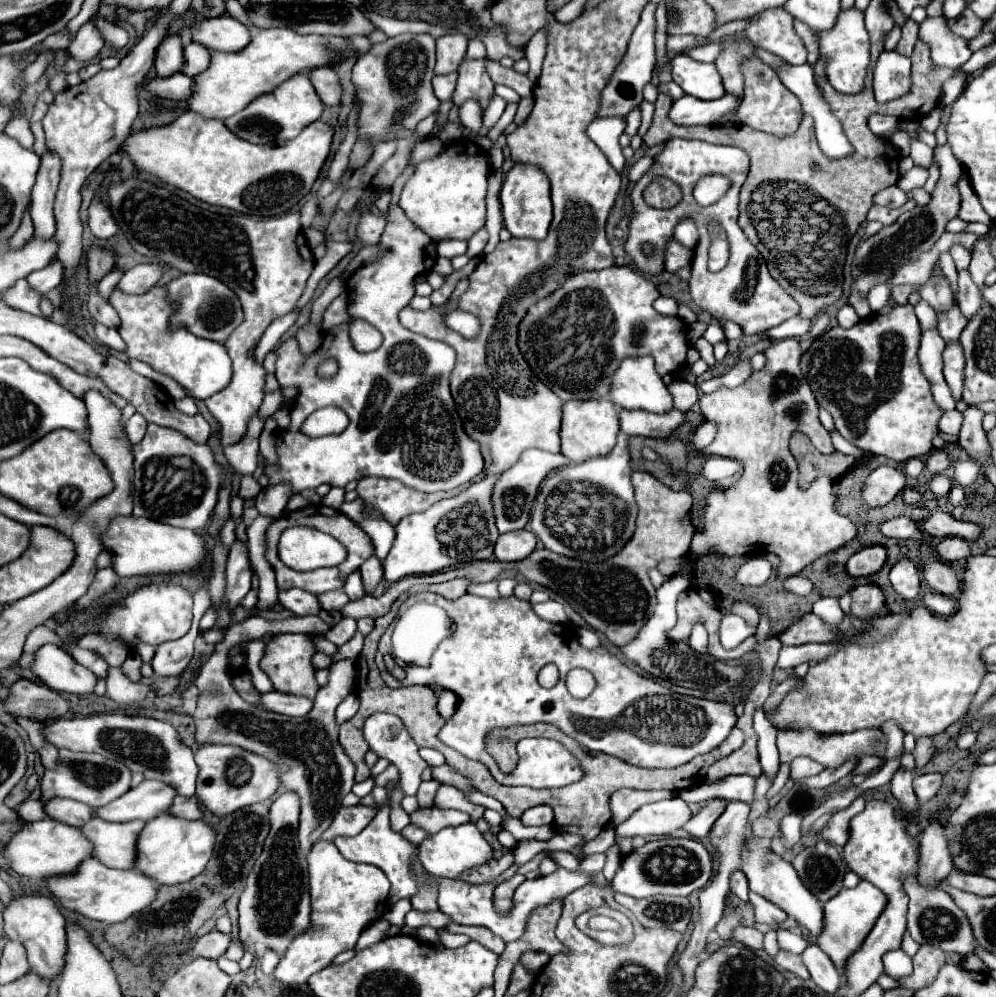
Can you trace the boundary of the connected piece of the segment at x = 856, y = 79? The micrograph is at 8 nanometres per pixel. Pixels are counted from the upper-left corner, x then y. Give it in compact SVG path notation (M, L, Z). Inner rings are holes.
M849 9L839 13L836 24L828 32L815 33L819 37L820 58L829 59L827 73L835 75L833 85L839 93L857 93L863 87L869 65L869 35L863 23L863 13Z

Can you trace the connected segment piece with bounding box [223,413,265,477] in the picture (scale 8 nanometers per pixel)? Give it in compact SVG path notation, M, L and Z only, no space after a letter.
M255 413L245 439L241 439L241 443L235 443L233 447L225 447L223 453L227 457L227 463L235 469L235 473L239 477L243 475L251 475L257 469L259 463L259 435L263 429L263 419Z

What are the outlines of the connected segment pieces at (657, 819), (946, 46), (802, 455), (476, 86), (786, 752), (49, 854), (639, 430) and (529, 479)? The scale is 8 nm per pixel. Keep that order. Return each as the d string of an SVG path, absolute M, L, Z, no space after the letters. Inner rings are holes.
M681 797L659 801L651 805L643 805L637 809L627 821L615 827L615 833L621 839L635 835L669 835L683 827L683 823L691 817L691 809Z
M927 17L919 25L919 35L923 41L931 45L931 61L935 67L947 67L957 71L971 57L971 49L967 47L967 41L955 37L947 29L945 17Z
M801 433L791 437L791 451L799 465L799 483L801 487L807 487L817 477L829 477L839 479L847 473L847 469L853 465L851 455L843 455L839 451L823 455L815 447L811 447L809 439Z
M465 57L457 69L457 89L453 93L453 103L461 105L467 99L477 99L485 109L493 95L493 81L485 71L487 59L469 59Z
M777 729L777 749L779 749L783 763L793 761L797 755L807 755L821 765L837 765L837 763L843 763L851 755L857 759L859 759L859 753L873 755L875 749L879 751L879 755L883 755L881 753L883 747L885 747L885 735L879 729L861 729L852 733L841 733L841 735L821 735L811 729L803 729L803 731L801 729L793 729L793 731L791 729ZM875 739L879 741L877 747L873 747Z
M55 819L23 823L19 831L3 847L3 857L7 859L11 871L33 881L41 881L51 875L71 873L89 855L91 855L91 843L81 835L81 831L77 827L57 823Z
M673 409L667 413L649 413L649 411L619 411L621 431L627 435L641 435L641 437L661 437L671 435L681 423L685 421L685 413Z
M527 449L521 453L519 461L505 471L503 475L497 477L493 493L491 493L491 503L493 503L493 511L495 511L495 519L497 519L497 529L499 533L507 533L507 531L515 531L515 529L523 529L525 523L529 521L529 513L531 513L531 503L535 499L537 487L539 483L545 479L545 475L557 467L569 465L571 461L565 459L563 455L553 455L541 449Z

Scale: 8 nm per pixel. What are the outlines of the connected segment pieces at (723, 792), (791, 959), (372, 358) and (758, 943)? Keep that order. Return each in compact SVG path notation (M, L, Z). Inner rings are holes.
M727 775L713 785L699 785L693 789L681 791L681 797L687 803L703 803L713 799L727 799L727 801L742 801L751 804L754 796L755 777L749 775Z
M781 949L781 951L775 955L775 963L777 963L779 967L783 967L785 971L797 975L797 977L803 977L803 979L809 977L809 971L807 971L801 955L795 955L795 953L791 953L791 951L783 951L783 949Z
M391 203L379 247L383 249L379 259L359 267L345 281L349 297L347 313L349 317L365 319L383 333L379 349L371 353L355 351L349 341L347 323L325 331L323 345L313 355L305 357L295 337L289 337L275 349L275 377L279 385L295 387L299 395L291 409L291 425L275 437L277 463L265 461L269 485L289 483L293 493L301 493L323 483L345 487L353 479L391 477L407 487L431 493L455 489L483 471L479 443L465 433L449 391L449 377L455 367L453 347L407 331L397 317L415 295L413 279L429 273L435 265L437 243L413 225L399 205ZM325 357L335 357L339 363L339 371L331 379L319 379L315 373L315 367ZM327 405L341 407L347 413L347 429L339 435L317 439L301 433L307 415Z
M737 927L733 937L737 937L739 943L743 943L751 949L763 949L763 933L755 927Z

